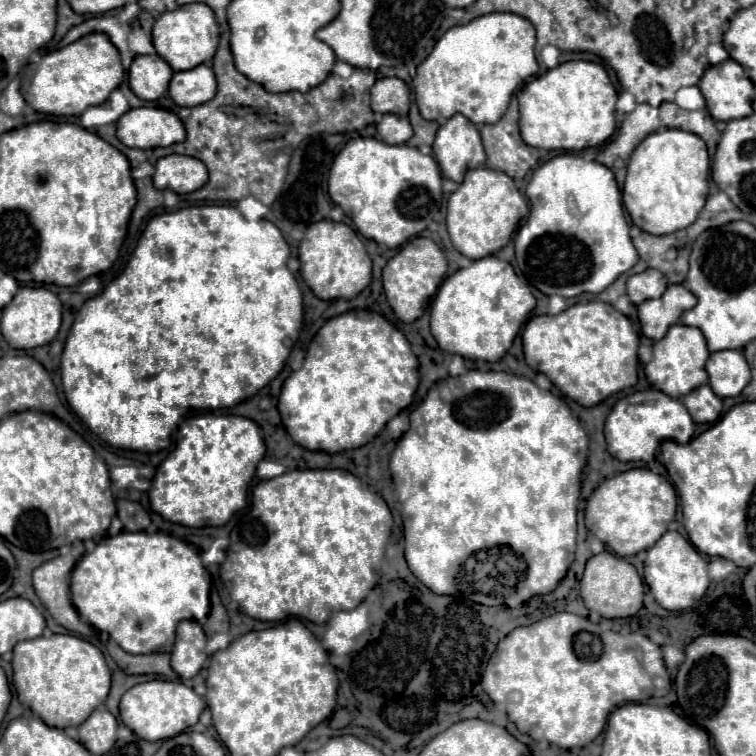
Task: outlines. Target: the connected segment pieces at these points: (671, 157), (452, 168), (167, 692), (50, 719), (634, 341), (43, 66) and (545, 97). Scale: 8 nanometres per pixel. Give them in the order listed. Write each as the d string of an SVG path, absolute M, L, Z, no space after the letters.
M682 129L650 133L632 153L621 191L632 223L652 235L668 235L694 223L708 195L708 171L708 149L698 135Z
M464 115L450 117L438 129L432 149L442 175L456 183L464 179L466 171L476 169L486 159L480 133Z
M154 679L154 681L138 683L122 695L120 717L122 717L124 725L130 727L140 739L160 741L160 739L176 737L178 733L196 725L204 707L206 707L204 699L200 695L196 695L194 689L184 685L182 681Z
M50 635L22 641L14 647L14 687L18 701L30 707L46 725L66 729L78 727L106 701L111 672L98 647L76 635Z
M604 301L572 305L558 315L532 317L524 327L522 343L524 343L526 363L534 371L544 373L564 395L568 395L582 407L594 407L612 393L634 387L638 381L638 335L634 333L630 319Z
M88 33L66 47L43 54L39 62L27 64L20 91L34 111L72 117L82 115L86 107L104 103L120 85L122 75L118 49L110 45L110 37L106 33Z
M568 61L534 77L518 93L524 143L548 151L580 151L604 143L616 129L616 89L606 69L592 61Z

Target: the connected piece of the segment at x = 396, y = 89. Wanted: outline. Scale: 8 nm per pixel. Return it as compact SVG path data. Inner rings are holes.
M382 77L370 89L370 105L376 113L394 113L394 115L408 115L410 105L410 91L406 83L398 77Z

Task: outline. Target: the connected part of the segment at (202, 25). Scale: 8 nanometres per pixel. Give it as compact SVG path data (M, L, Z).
M188 3L174 11L166 11L156 19L152 29L152 41L154 41L156 53L174 71L186 71L202 63L208 63L216 53L218 37L220 37L220 31L214 19L214 11L204 3Z

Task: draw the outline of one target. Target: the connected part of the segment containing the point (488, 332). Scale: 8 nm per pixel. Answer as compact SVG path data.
M494 255L472 261L470 267L458 269L446 277L430 311L430 331L440 349L462 355L466 359L500 361L512 347L514 337L528 321L536 307L536 299L528 283L518 277L508 261Z

